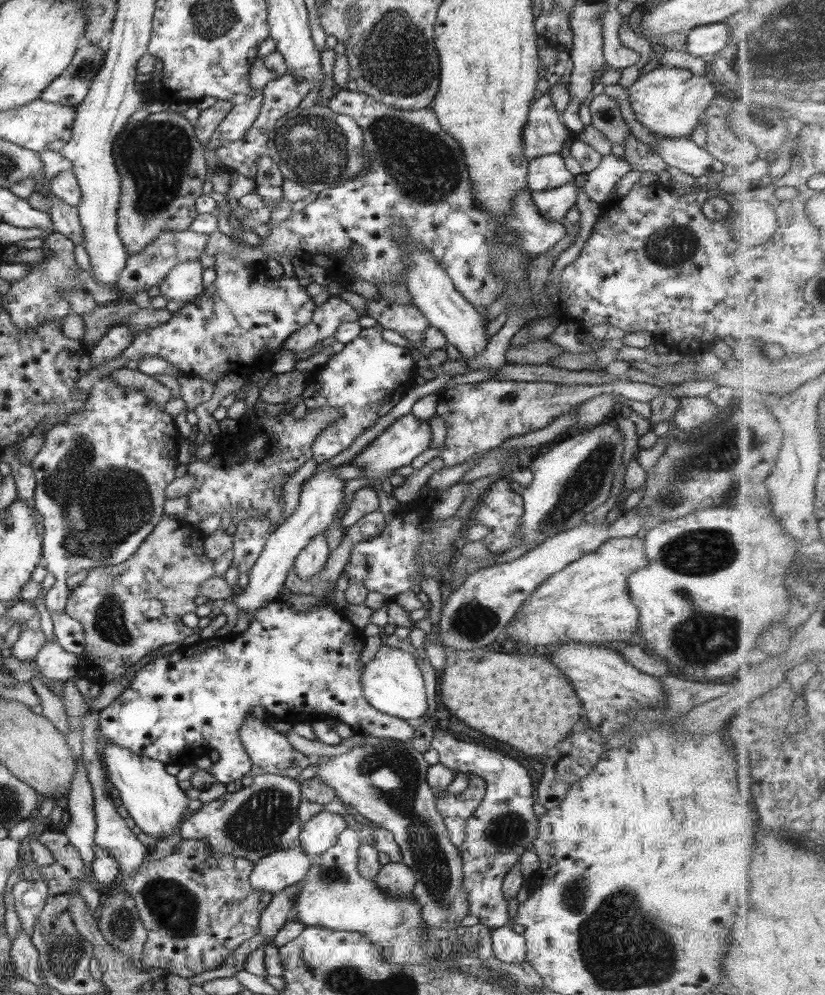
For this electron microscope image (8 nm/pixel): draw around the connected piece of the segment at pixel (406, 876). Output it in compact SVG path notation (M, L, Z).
M385 861L376 875L375 883L390 895L412 897L412 889L416 885L414 873L402 862Z

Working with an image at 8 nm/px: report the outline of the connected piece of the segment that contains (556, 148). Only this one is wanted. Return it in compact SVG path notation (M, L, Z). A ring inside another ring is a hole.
M543 95L529 107L528 122L523 131L525 155L533 159L540 155L559 154L571 134L551 97Z

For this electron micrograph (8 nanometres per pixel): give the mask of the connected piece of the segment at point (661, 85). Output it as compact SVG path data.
M659 66L648 74L640 74L628 90L630 107L636 114L636 120L654 136L666 139L691 139L692 133L703 120L703 113L712 100L719 96L710 78L676 67Z

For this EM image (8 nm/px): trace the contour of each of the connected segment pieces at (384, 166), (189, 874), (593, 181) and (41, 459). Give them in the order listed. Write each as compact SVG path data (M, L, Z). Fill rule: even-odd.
M347 89L340 90L330 98L329 108L337 114L346 114L348 117L356 119L357 124L364 132L368 166L356 178L352 178L350 182L346 182L342 186L336 186L336 188L321 190L314 202L308 204L300 213L292 213L288 220L284 220L284 222L269 222L270 234L261 238L261 245L258 246L266 253L266 258L270 258L270 255L275 252L288 258L291 258L291 256L299 256L302 259L302 254L304 254L304 262L310 262L324 267L331 280L339 283L341 286L359 277L360 279L372 282L378 288L382 282L406 284L406 249L408 247L424 246L426 249L432 251L432 255L436 257L436 260L440 262L440 265L446 269L446 273L452 278L452 283L454 283L456 290L462 293L468 302L471 302L474 306L480 305L487 307L499 298L502 294L504 282L502 282L502 278L496 276L494 268L490 268L490 251L496 247L496 219L490 219L475 206L475 201L472 199L474 186L470 182L470 174L468 174L468 168L466 162L464 162L464 152L462 152L460 146L457 146L457 143L447 133L444 133L438 119L434 115L434 111L431 108L425 110L394 109L380 102L375 102L371 97L365 96L364 94ZM398 233L404 233L404 236L402 236L404 240L396 240Z
M183 840L179 842L172 854L168 854L164 858L160 858L160 860L144 859L136 871L132 871L130 875L121 878L121 882L126 886L130 897L134 899L138 918L140 918L147 930L147 941L144 944L144 950L139 961L142 962L140 963L142 965L141 970L162 969L164 972L178 974L182 978L192 977L205 970L212 970L220 966L226 960L226 957L236 951L244 941L252 938L252 936L259 932L260 917L273 898L272 894L265 894L262 891L256 890L250 884L250 873L255 864L246 859L246 857L236 857L228 853L214 853L210 848L211 846L207 842L203 842L203 840Z
M613 154L604 156L594 170L586 173L584 192L598 206L606 206L610 202L612 188L616 187L617 181L629 170L632 170L632 166L626 158Z
M110 374L102 376L102 378L94 384L88 391L88 400L82 406L82 410L78 414L68 414L66 422L62 422L61 426L54 426L46 433L44 445L41 450L34 456L31 464L34 468L34 474L37 480L36 490L34 490L33 504L35 510L38 510L44 517L44 534L42 544L42 561L46 571L52 573L56 577L56 583L48 590L44 596L46 609L52 613L65 613L65 607L68 602L69 590L66 587L66 579L71 575L75 575L83 570L99 568L99 566L118 565L128 560L135 554L140 546L144 543L144 539L154 530L154 526L160 522L164 514L164 502L167 500L165 490L167 486L176 478L176 467L178 465L178 445L182 441L180 432L174 424L174 417L164 410L165 406L154 404L150 398L146 398L142 392L138 390L128 390L120 384L116 384Z

